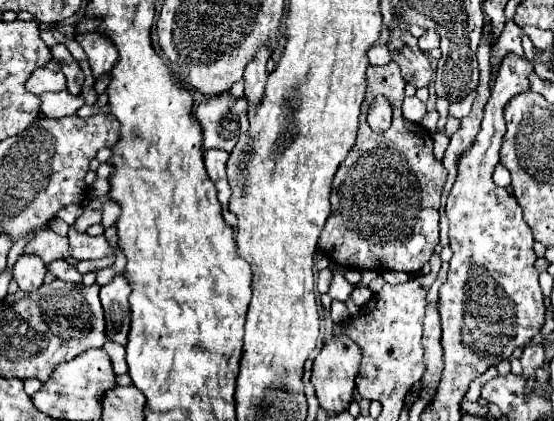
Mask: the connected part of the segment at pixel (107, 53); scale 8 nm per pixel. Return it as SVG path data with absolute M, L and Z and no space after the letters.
M76 33L74 39L84 49L94 79L100 79L104 73L110 71L110 67L114 67L114 61L118 59L118 51L114 49L114 43L110 43L110 39L98 33L86 33L86 35Z

